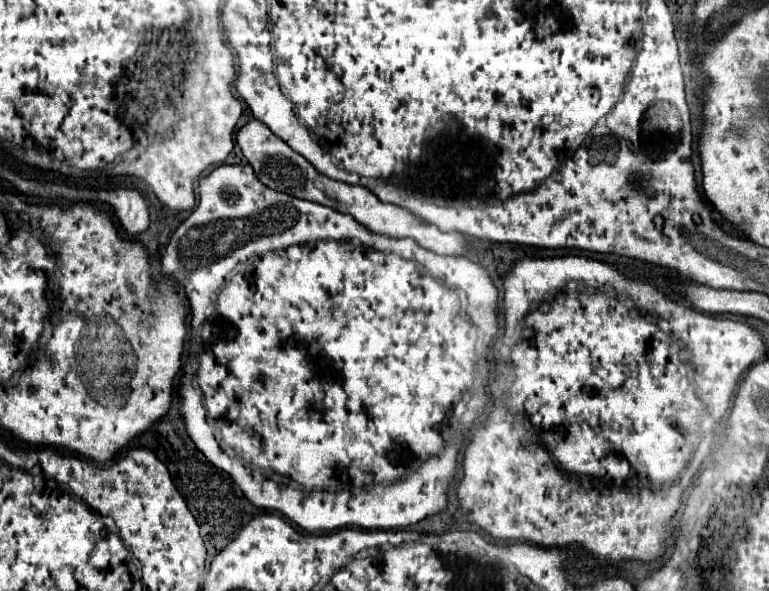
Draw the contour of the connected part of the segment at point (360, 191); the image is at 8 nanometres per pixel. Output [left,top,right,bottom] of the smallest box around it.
[237,120,467,256]

